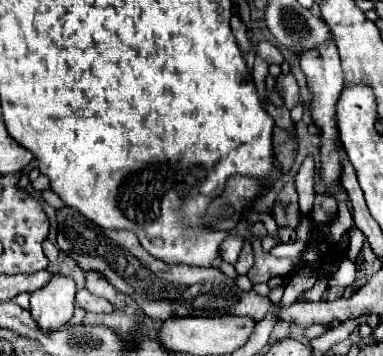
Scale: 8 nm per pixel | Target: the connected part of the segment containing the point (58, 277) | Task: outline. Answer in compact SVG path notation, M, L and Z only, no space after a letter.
M53 274L43 290L31 292L31 316L41 330L59 330L73 316L75 280L65 274Z

